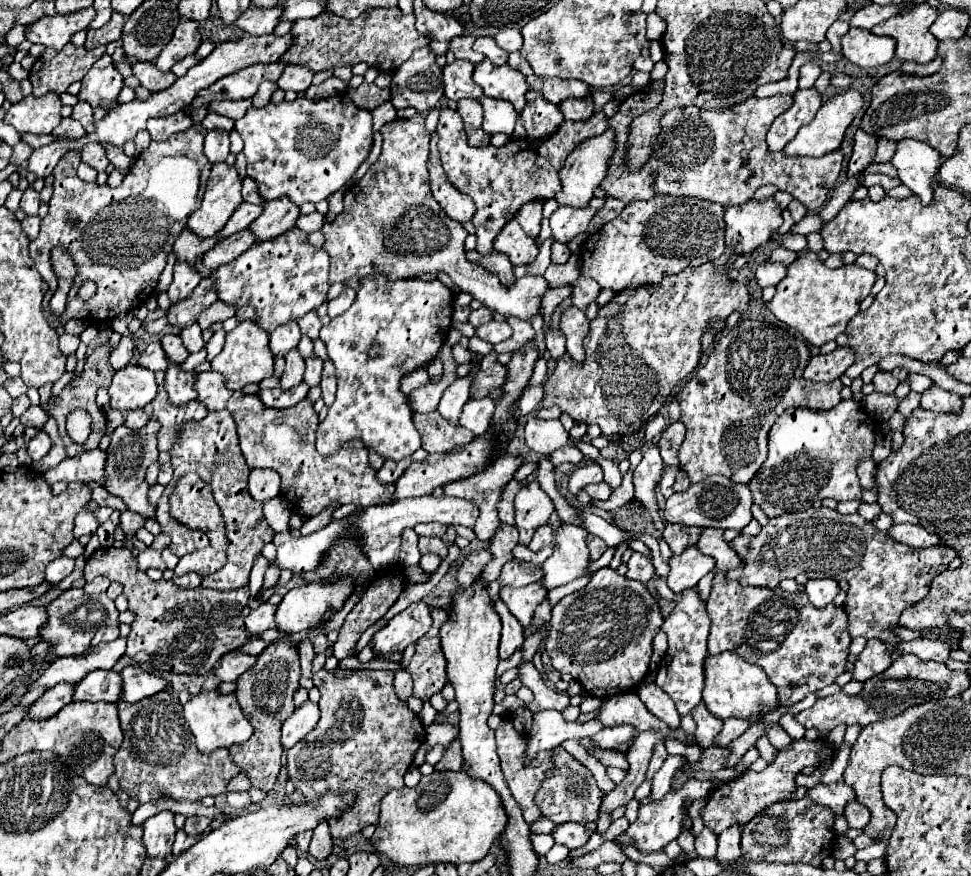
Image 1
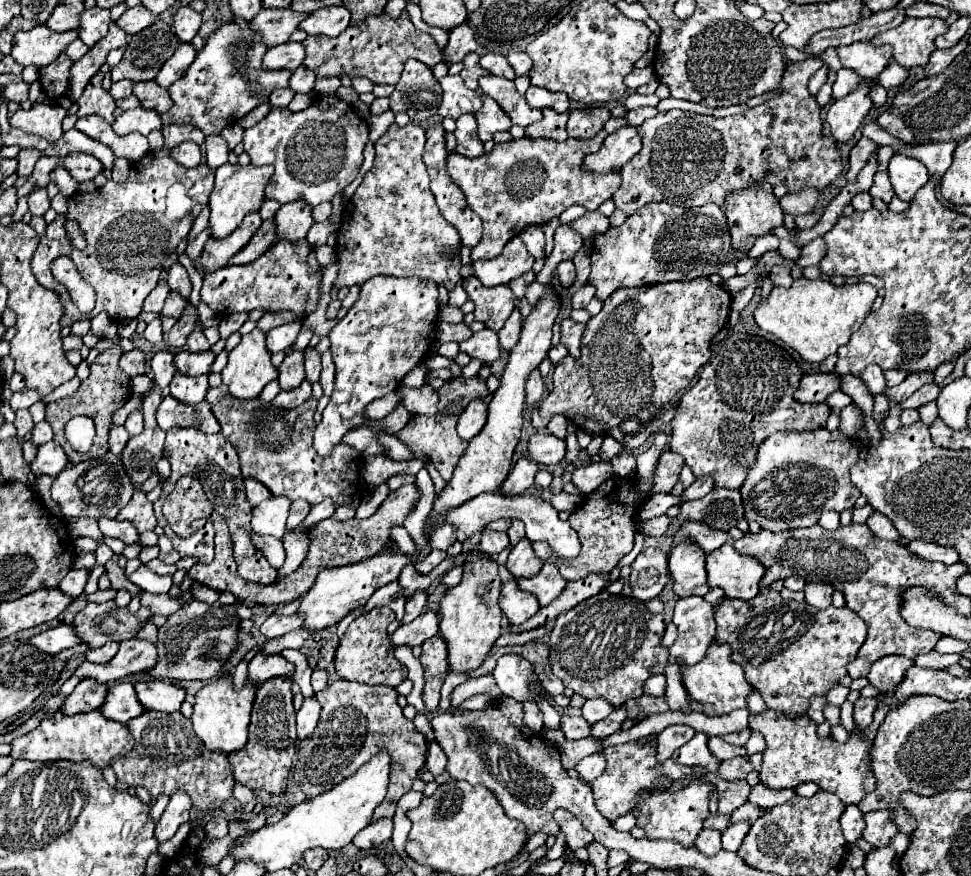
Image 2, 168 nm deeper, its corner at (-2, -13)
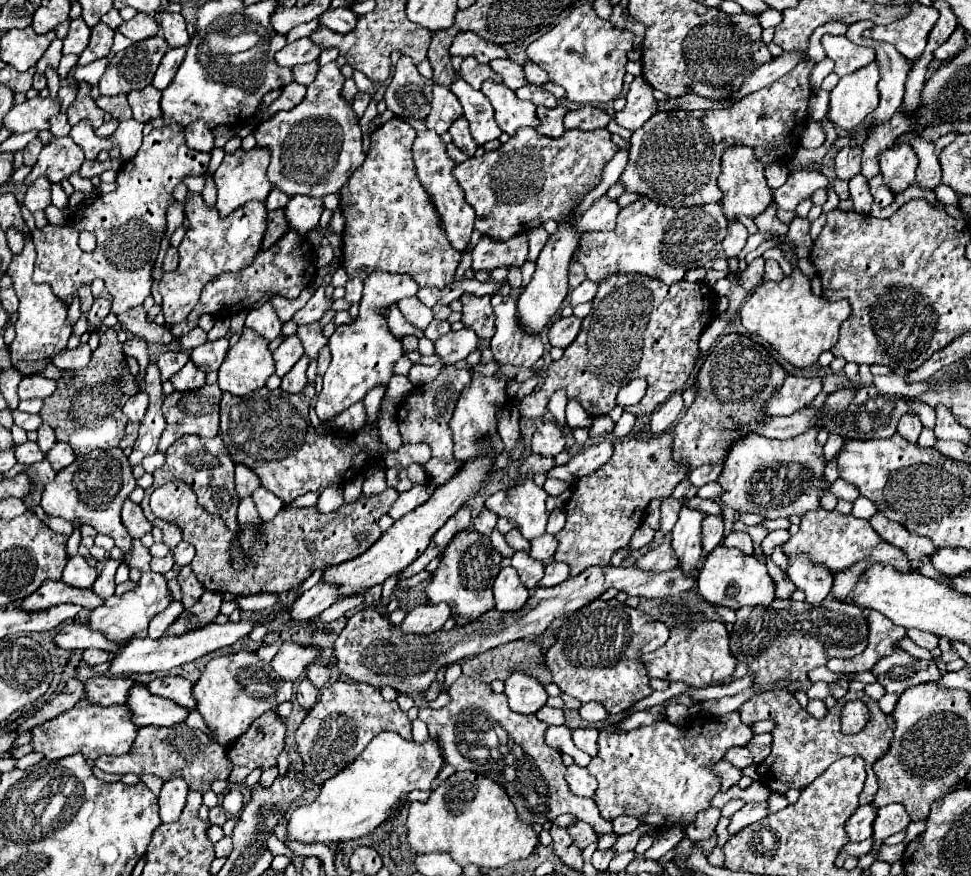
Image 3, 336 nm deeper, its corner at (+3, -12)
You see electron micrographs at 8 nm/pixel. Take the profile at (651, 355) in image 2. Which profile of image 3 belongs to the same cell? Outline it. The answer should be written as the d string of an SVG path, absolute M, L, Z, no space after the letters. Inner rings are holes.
M635 273L605 277L603 283L599 283L591 313L583 319L581 333L565 349L565 355L549 365L543 387L517 403L519 413L529 419L541 417L547 411L549 397L557 389L567 389L567 397L577 397L591 417L607 415L617 405L621 383L629 383L635 377L647 381L647 393L641 401L649 401L649 405L639 403L625 407L625 411L633 415L651 413L655 401L659 407L685 385L699 357L699 337L711 323L715 305L717 293L703 281L665 285Z

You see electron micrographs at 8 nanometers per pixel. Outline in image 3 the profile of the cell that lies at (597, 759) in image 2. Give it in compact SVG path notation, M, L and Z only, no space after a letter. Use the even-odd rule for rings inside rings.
M571 765L571 767L567 767L565 777L567 777L571 793L575 793L579 797L593 797L595 795L597 781L593 775L589 775L589 771L585 767Z

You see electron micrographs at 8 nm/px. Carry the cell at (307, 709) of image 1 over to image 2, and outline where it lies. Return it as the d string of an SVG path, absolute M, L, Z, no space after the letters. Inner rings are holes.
M306 698L302 708L296 712L296 728L298 728L298 740L308 738L308 734L312 734L312 730L316 730L318 720L320 720L320 704L316 702L316 698Z

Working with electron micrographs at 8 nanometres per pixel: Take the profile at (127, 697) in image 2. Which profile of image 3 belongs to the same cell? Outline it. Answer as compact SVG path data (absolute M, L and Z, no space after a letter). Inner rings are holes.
M135 685L131 689L127 705L133 711L133 723L137 727L145 727L145 725L171 727L171 725L183 723L189 715L189 709L175 705L175 701L171 699L155 697L153 693L149 693L145 685Z

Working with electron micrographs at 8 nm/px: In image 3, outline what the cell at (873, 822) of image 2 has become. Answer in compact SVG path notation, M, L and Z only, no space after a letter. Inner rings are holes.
M899 803L885 805L877 811L877 819L875 819L875 825L873 825L873 839L885 841L887 837L907 829L909 823L911 823L911 817L903 809L903 805L899 805Z

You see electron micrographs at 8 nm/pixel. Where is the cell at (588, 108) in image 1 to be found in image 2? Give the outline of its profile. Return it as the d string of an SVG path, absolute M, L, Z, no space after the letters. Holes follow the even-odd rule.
M582 108L582 110L570 110L568 118L568 134L572 138L594 138L604 122L610 118L608 108Z

